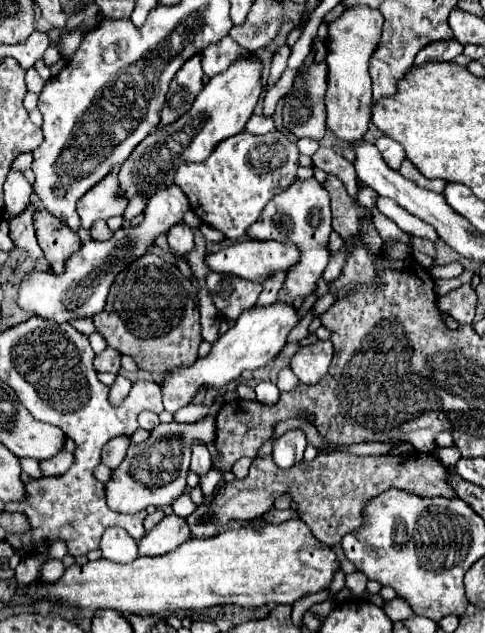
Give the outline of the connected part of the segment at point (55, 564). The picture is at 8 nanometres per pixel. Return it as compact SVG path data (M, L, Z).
M48 557L48 559L42 563L42 567L40 567L40 575L38 575L38 579L44 581L44 583L48 583L48 581L58 581L58 579L62 577L62 571L64 571L62 561L58 561L58 559L50 559L50 557Z

